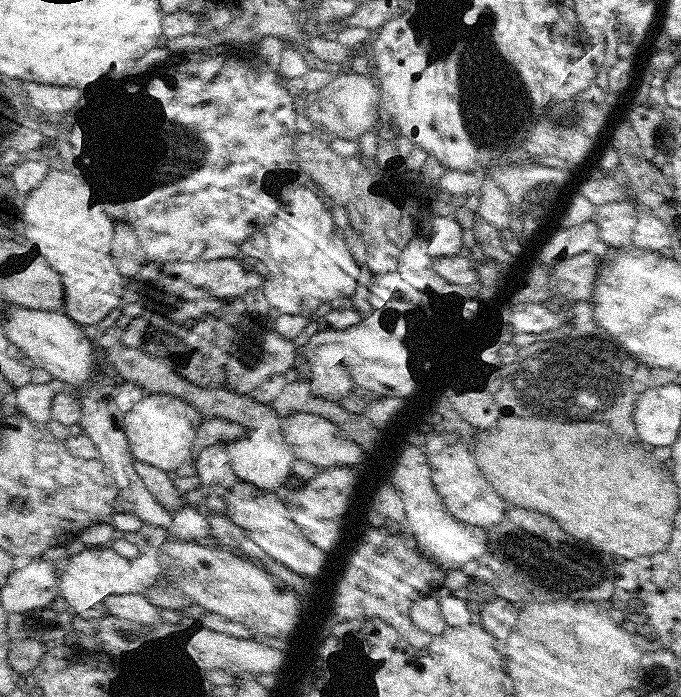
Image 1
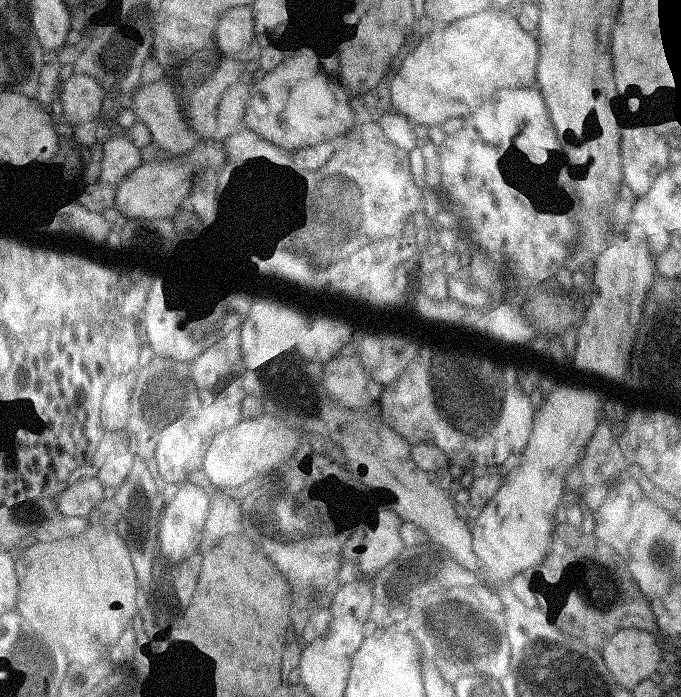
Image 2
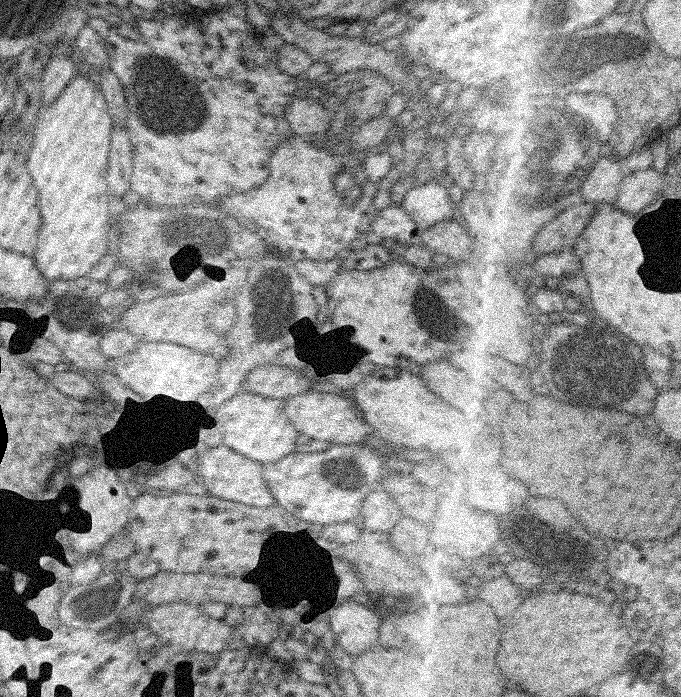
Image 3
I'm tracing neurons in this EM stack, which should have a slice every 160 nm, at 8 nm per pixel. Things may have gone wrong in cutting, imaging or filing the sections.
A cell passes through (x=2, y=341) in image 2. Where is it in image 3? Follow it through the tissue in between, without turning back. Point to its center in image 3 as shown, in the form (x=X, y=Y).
(x=354, y=625)

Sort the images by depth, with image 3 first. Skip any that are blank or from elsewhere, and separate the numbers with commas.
3, 1, 2

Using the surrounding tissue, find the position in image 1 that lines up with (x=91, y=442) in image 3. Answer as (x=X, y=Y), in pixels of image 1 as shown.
(x=97, y=514)

